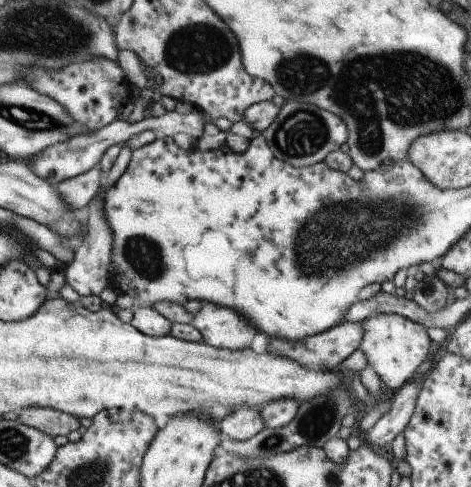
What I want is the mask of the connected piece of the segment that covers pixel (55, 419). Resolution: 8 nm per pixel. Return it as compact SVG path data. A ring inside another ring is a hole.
M46 407L20 409L19 420L32 429L38 429L50 437L68 435L80 427L80 420L60 410Z

